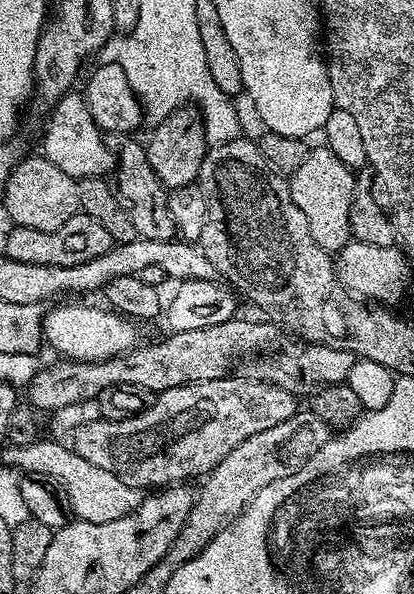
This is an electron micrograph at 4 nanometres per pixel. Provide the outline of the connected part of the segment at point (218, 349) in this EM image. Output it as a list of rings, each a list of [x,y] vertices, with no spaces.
[[[241,319],[219,322],[219,326],[207,326],[203,330],[173,332],[170,340],[161,340],[158,344],[134,346],[129,352],[111,357],[110,360],[62,359],[60,361],[62,364],[53,364],[50,368],[42,367],[38,370],[33,381],[27,386],[28,403],[42,413],[57,412],[60,408],[69,408],[72,404],[83,403],[84,400],[96,401],[97,395],[107,390],[107,386],[116,384],[138,384],[156,394],[184,384],[222,380],[236,369],[233,367],[244,356],[252,357],[254,354],[264,353],[272,349],[274,347],[272,344],[277,340],[278,325],[272,322],[252,324],[249,320]]]

